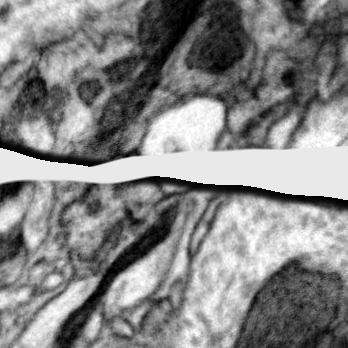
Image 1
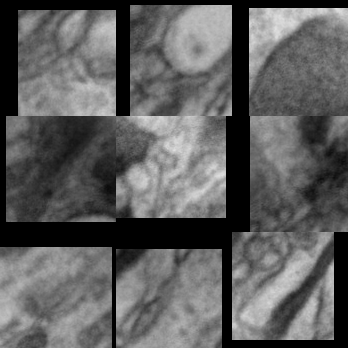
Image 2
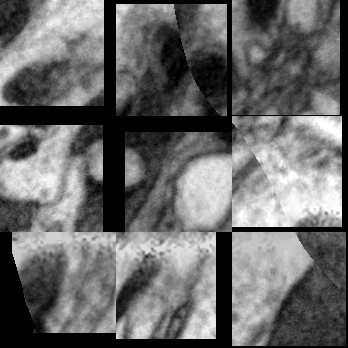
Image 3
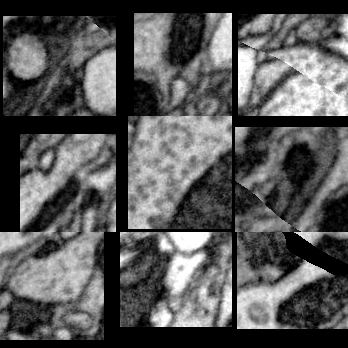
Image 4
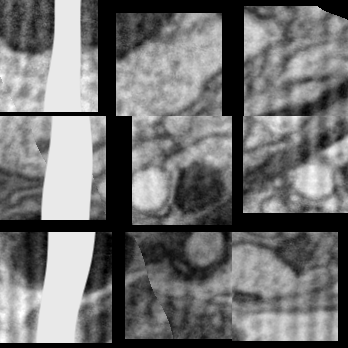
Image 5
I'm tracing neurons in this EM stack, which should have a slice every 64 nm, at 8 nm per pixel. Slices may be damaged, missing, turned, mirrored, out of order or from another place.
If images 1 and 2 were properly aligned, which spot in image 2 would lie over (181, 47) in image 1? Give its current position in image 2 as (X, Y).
(74, 159)

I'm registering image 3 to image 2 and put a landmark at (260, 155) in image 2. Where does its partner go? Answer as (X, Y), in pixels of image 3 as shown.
(214, 39)

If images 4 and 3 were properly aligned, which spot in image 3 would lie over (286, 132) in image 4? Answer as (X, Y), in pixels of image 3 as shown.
(162, 25)

